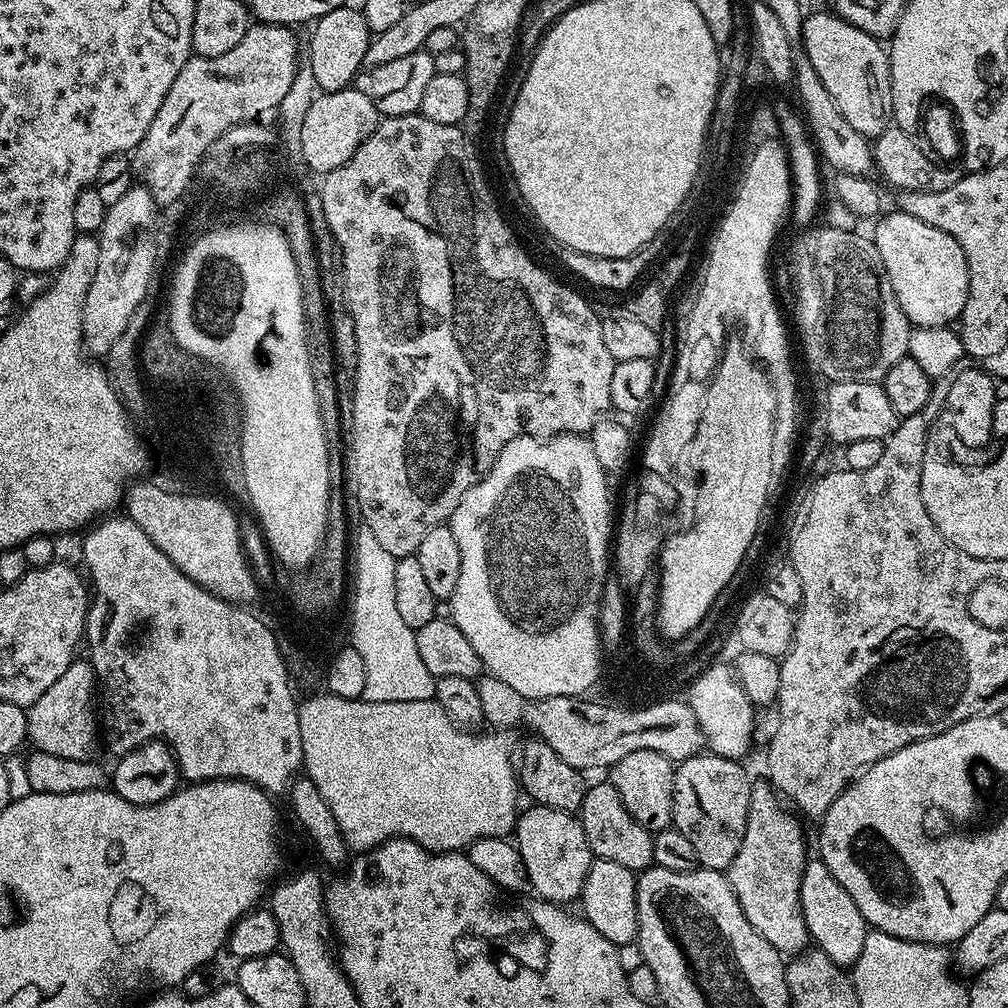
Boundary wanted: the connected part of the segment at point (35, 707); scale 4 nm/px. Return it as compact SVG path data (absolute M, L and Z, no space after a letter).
M73 659L72 665L38 698L29 704L28 740L31 747L38 752L58 754L58 758L74 758L75 760L89 759L98 744L98 716L92 713L94 704L94 689L97 687L96 674L92 671L87 659Z

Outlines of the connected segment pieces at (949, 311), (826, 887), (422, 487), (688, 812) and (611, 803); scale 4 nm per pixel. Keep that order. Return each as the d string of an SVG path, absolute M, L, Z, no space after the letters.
M899 210L875 221L874 239L884 263L892 298L902 306L909 325L916 328L947 328L960 319L968 297L968 259L942 230Z
M809 859L800 887L800 901L811 943L819 951L824 952L826 958L830 958L830 962L834 962L839 968L851 969L862 954L862 946L866 942L870 926L862 918L862 910L854 906L854 898L846 894L838 878L830 874L823 860Z
M413 114L410 116L386 116L376 125L376 129L362 142L362 146L338 170L330 170L323 173L320 184L320 208L324 211L324 220L328 223L328 228L332 231L332 236L336 239L336 244L340 247L340 268L344 271L344 300L348 303L348 312L352 315L352 332L356 335L356 381L352 384L352 429L346 432L346 480L350 485L350 492L356 495L356 504L360 507L360 516L363 527L369 528L378 538L378 543L382 545L394 557L411 556L416 553L418 546L422 546L422 538L434 530L434 526L448 524L452 519L454 510L458 502L477 482L492 468L492 464L498 458L498 454L514 438L525 435L526 430L532 434L539 434L541 437L556 436L559 434L588 434L591 433L592 425L601 419L602 414L609 411L612 399L610 398L610 377L614 375L616 361L612 359L610 350L602 342L602 326L596 324L593 319L591 303L587 299L583 300L572 288L567 288L560 280L555 280L544 268L539 268L534 261L528 257L528 252L516 241L516 236L512 233L510 225L504 221L504 216L496 206L496 198L488 186L488 180L484 177L484 168L480 165L480 156L476 153L476 148L472 145L473 137L469 135L463 127L455 124L443 124L442 122L430 122L430 118Z
M697 754L679 761L672 778L672 824L694 846L697 861L705 868L726 870L742 846L748 821L752 784L741 765L724 756Z
M610 783L596 784L584 793L584 800L578 809L578 819L586 834L593 857L598 860L618 862L637 874L653 867L654 842L653 833L643 828L626 810L618 790Z

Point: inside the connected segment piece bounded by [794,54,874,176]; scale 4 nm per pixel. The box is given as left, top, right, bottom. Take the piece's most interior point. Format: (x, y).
(839, 145)

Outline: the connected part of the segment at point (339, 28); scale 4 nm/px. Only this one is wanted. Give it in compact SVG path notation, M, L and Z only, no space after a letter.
M345 6L338 10L330 10L330 14L320 17L311 25L312 37L308 40L308 62L307 67L312 70L313 78L316 80L317 89L326 92L337 92L349 87L356 76L356 71L361 71L364 63L364 55L368 49L370 33L364 21L363 11L359 7L351 8Z

